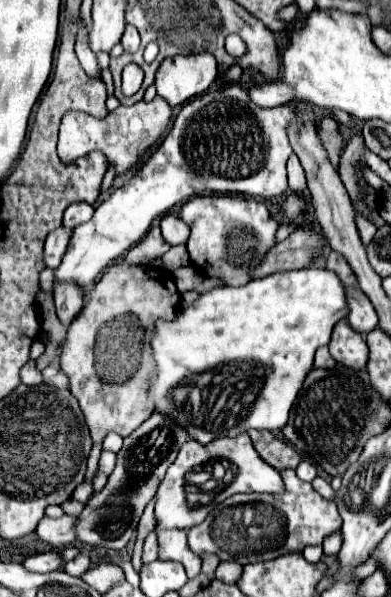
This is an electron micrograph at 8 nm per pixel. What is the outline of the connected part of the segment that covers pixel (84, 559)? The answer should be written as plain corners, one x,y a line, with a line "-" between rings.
80,550
80,554
78,554
74,560
66,562
64,570
66,570
70,576
82,576
82,574
90,568
90,564
92,564
90,552
88,552
88,550

